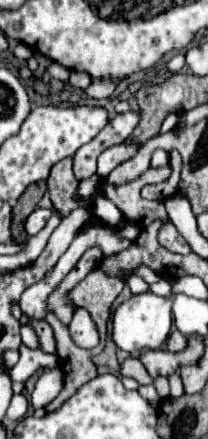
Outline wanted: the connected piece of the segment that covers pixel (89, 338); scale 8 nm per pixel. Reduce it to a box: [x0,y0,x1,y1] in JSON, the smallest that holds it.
[69,308,99,348]

